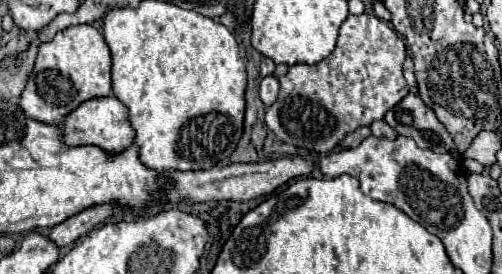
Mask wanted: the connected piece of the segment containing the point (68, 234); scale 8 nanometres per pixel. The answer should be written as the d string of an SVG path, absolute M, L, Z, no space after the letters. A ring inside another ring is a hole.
M102 204L102 206L92 206L72 218L68 218L66 222L58 224L52 228L52 232L48 234L48 238L58 244L58 248L66 248L70 246L74 240L78 240L80 236L88 234L92 228L96 228L98 224L102 224L108 216L112 216L116 212L114 206L110 204Z

